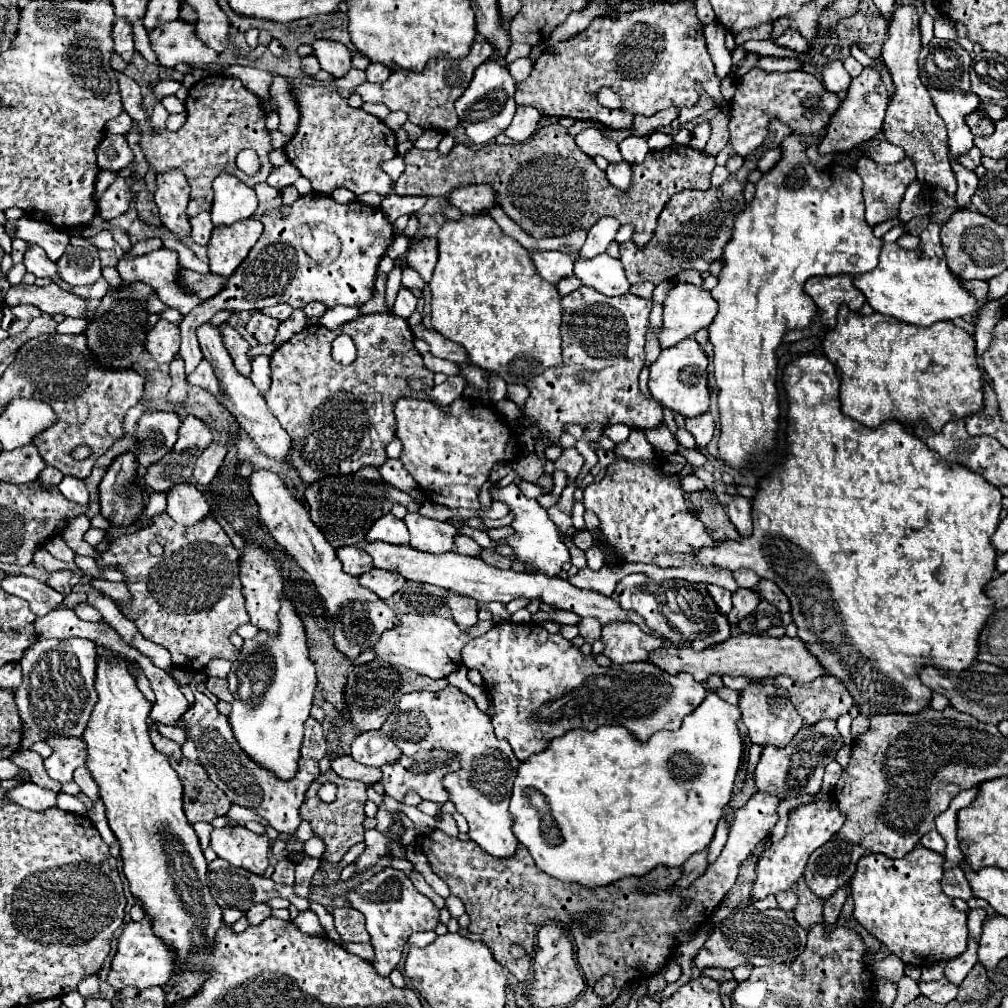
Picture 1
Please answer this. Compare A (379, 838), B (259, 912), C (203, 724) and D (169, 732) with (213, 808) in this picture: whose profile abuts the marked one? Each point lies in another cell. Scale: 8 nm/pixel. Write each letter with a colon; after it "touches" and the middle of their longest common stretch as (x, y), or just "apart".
A: apart
B: apart
C: touches (214, 783)
D: touches (166, 737)

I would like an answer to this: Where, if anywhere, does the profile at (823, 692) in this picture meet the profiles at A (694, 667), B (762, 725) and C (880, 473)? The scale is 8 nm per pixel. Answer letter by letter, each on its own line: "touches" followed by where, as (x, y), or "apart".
A: touches (798, 679)
B: touches (791, 700)
C: touches (844, 684)

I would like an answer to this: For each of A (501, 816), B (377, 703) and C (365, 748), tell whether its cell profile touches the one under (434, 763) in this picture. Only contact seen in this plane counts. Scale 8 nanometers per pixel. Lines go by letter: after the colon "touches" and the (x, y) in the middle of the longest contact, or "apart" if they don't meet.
A: touches (445, 774)
B: apart
C: touches (392, 763)

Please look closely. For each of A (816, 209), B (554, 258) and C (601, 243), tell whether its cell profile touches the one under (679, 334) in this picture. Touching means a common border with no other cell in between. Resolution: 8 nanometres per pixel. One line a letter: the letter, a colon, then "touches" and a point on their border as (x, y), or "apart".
A: touches (717, 308)
B: apart
C: apart

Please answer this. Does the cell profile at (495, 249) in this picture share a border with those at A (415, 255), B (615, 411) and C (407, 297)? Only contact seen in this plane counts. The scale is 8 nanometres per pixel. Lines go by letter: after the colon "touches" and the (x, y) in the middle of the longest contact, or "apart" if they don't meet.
A: touches (436, 260)
B: touches (561, 346)
C: apart

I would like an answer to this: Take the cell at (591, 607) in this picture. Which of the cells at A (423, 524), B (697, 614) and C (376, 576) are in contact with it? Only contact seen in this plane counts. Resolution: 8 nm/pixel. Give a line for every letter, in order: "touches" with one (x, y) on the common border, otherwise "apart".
A: touches (428, 551)
B: touches (634, 612)
C: touches (392, 571)

